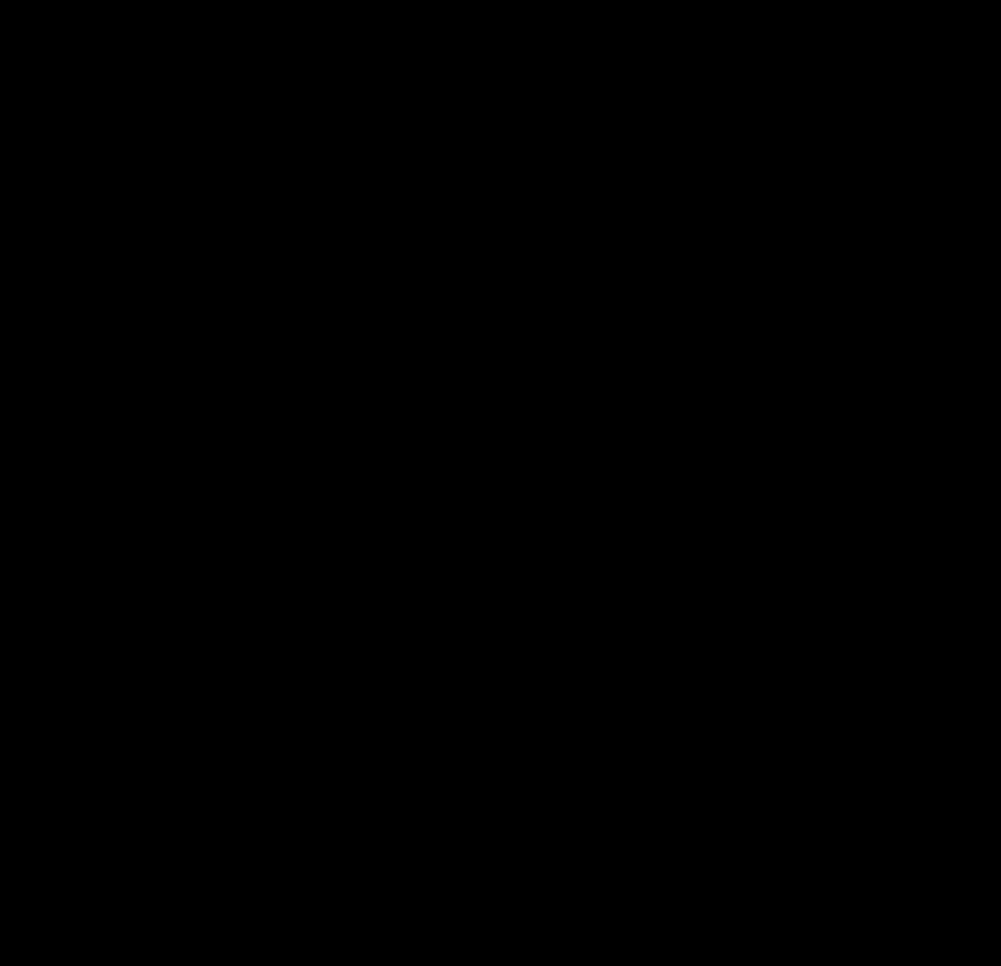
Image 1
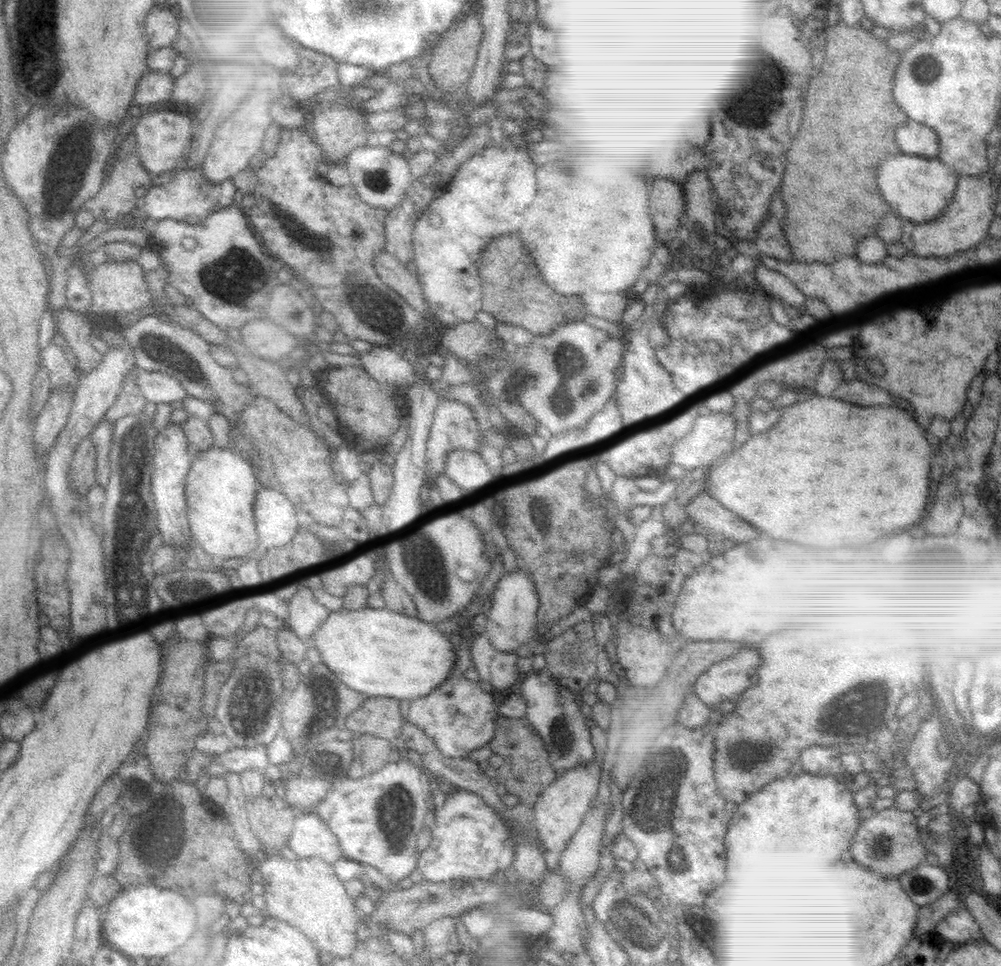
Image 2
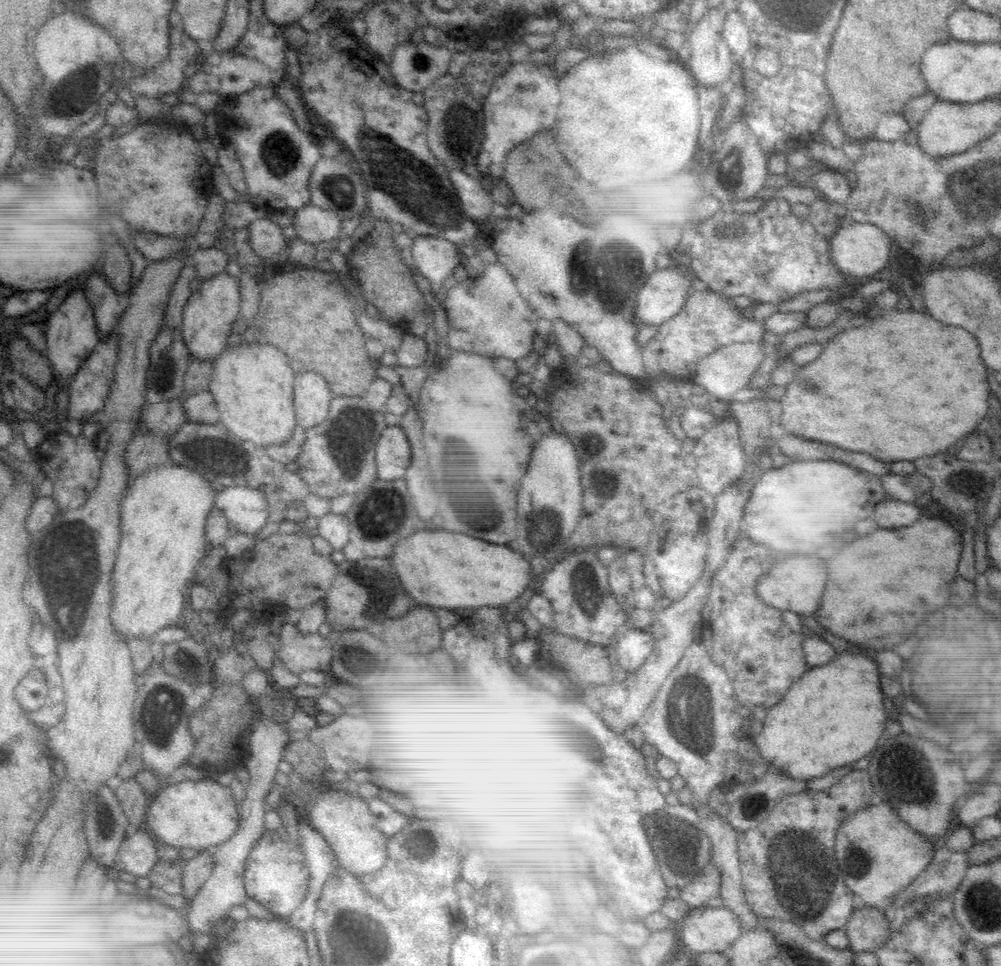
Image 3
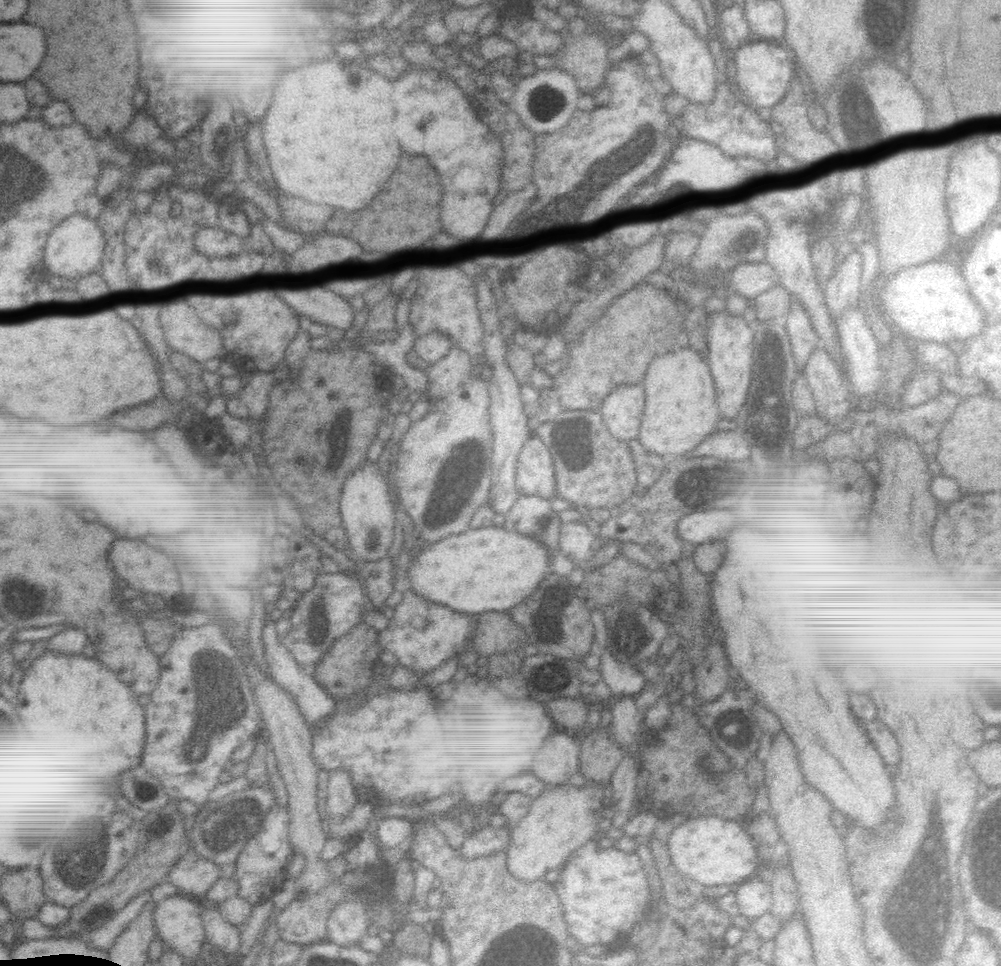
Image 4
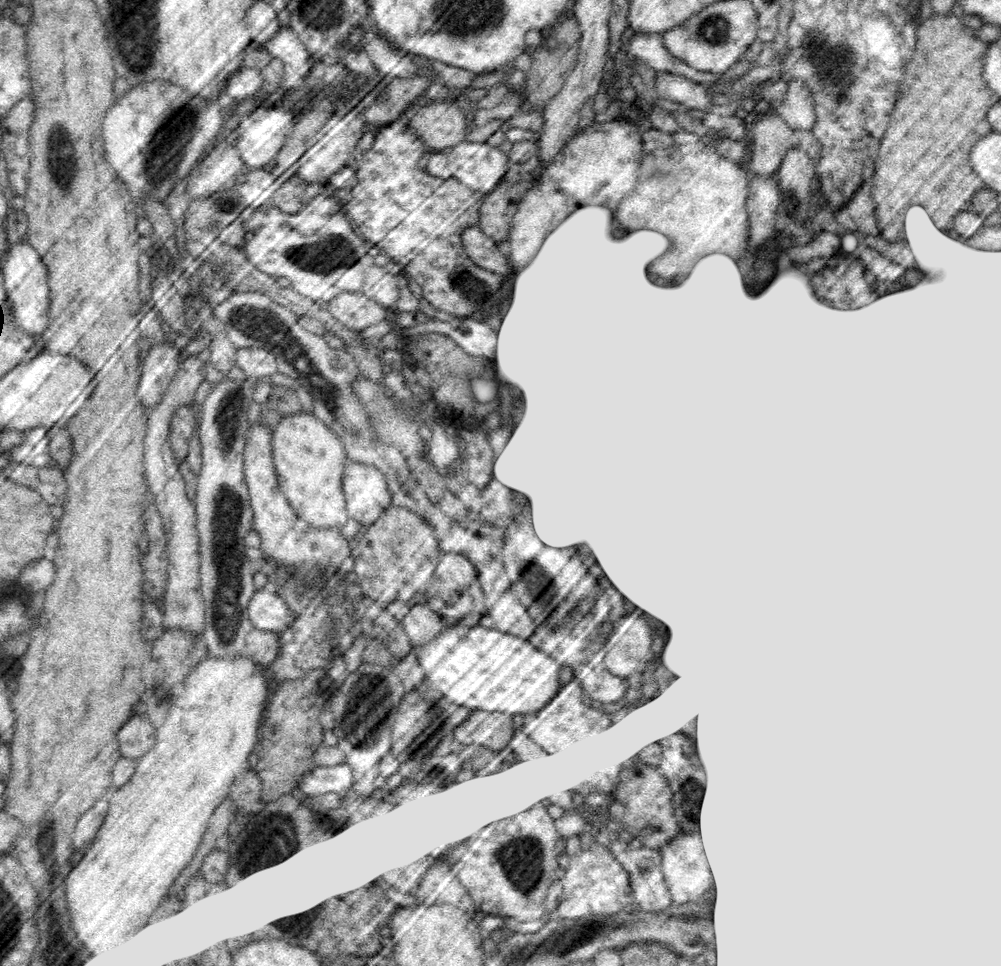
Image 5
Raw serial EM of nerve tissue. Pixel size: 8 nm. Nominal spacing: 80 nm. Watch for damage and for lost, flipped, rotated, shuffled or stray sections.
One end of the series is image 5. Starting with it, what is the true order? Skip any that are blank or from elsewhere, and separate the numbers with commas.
5, 2, 4, 3

